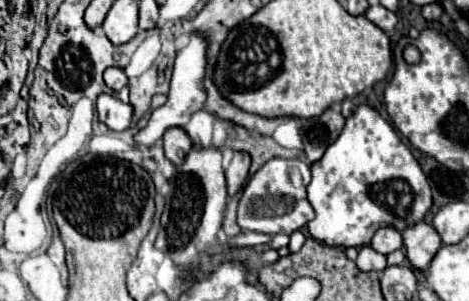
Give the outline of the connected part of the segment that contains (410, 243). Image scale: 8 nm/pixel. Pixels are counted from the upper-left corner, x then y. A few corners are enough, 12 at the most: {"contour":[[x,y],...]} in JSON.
{"contour":[[430,223],[404,229],[412,269],[426,273],[442,247]]}

